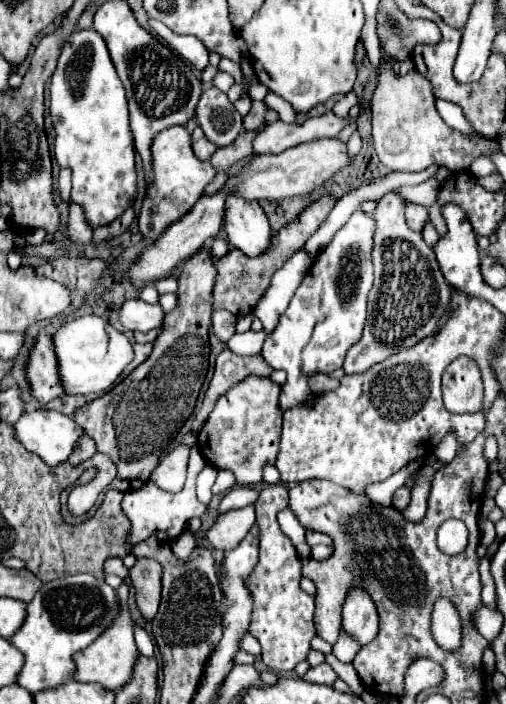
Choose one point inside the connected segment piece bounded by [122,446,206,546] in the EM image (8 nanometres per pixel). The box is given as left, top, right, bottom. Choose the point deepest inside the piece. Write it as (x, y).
(152, 512)

